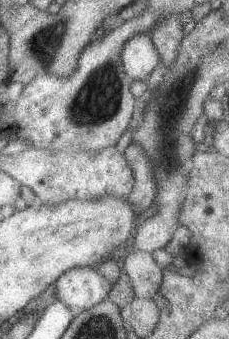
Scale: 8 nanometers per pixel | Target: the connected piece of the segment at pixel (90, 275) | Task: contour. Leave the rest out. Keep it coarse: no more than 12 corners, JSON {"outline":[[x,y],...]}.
{"outline":[[74,267],[53,297],[75,312],[95,307],[112,285],[97,268]]}

